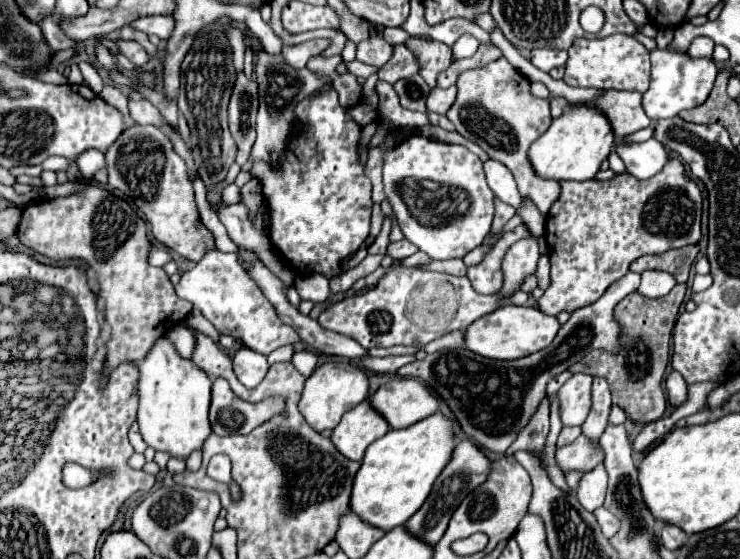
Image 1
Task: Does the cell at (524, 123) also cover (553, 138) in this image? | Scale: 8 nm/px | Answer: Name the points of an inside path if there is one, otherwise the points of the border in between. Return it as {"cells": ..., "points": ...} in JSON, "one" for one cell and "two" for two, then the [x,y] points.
{"cells":"two","points":[[553,118],[549,129],[531,144],[528,155],[535,172],[538,172],[539,176],[558,181]]}

